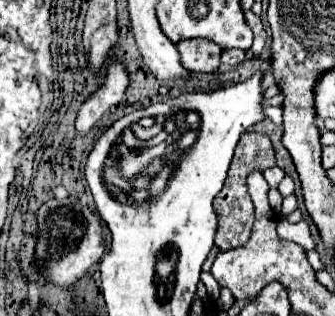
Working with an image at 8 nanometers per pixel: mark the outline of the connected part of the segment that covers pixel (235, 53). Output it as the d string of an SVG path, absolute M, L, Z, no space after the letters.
M223 49L221 63L227 63L227 65L239 65L243 59L245 59L245 51L243 51L243 49Z

